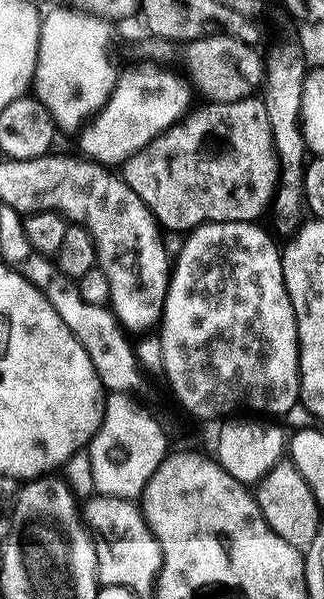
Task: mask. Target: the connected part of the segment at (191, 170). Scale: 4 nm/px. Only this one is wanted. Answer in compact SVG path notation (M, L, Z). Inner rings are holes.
M259 96L201 106L201 109L193 108L164 133L159 133L122 165L124 182L132 188L134 195L146 203L165 230L173 229L180 234L207 225L209 221L259 222L260 216L269 212L280 184L280 161L276 158L270 115L266 115L266 107Z

